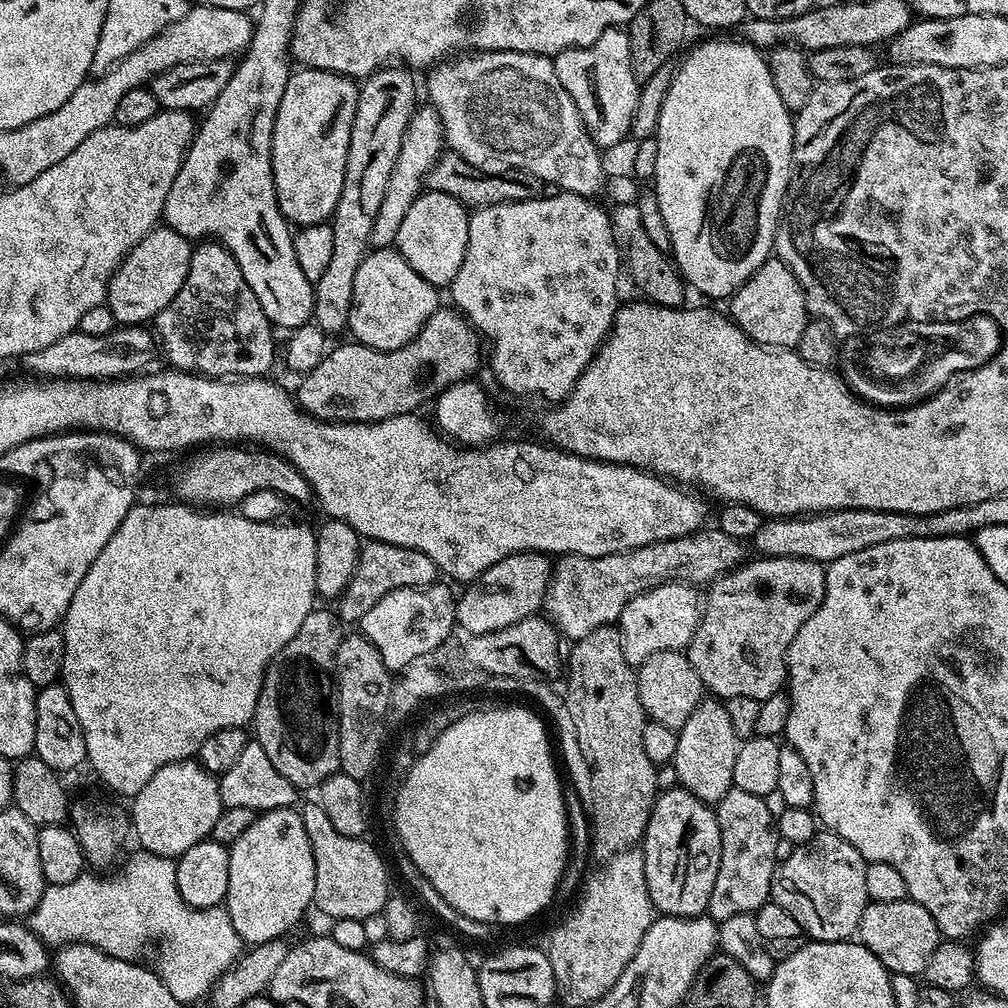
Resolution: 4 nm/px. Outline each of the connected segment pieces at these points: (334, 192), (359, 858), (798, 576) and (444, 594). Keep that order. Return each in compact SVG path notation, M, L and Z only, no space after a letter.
M301 67L296 71L289 75L282 102L278 102L278 114L272 131L272 177L276 201L285 220L292 226L305 226L331 221L338 206L350 150L350 130L354 130L354 114L358 110L360 90L353 77L327 72L324 68Z
M319 802L301 807L299 813L302 826L306 826L306 838L310 838L310 850L314 854L312 902L315 911L329 916L332 922L342 918L365 920L370 918L370 914L383 912L390 895L388 868L383 858L367 844L367 839L338 834Z
M777 556L755 559L711 581L702 600L700 625L686 649L698 678L716 698L745 696L761 701L781 691L788 678L790 642L802 630L802 622L818 610L826 590L823 564Z
M437 582L425 588L399 588L390 590L373 608L366 610L358 622L359 635L382 654L382 662L388 671L399 674L410 667L415 660L430 654L438 646L449 643L452 628L457 627L457 597L447 588L449 585Z

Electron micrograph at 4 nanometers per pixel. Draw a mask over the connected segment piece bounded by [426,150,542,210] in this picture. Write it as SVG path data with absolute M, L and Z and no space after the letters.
M451 150L445 151L436 159L426 177L427 187L431 191L450 194L450 198L454 198L469 210L519 200L538 200L541 197L541 183L541 180L534 178L534 174L526 174L526 170L505 168L495 172L483 172L478 170L478 166L470 166L470 162L466 162L457 152Z

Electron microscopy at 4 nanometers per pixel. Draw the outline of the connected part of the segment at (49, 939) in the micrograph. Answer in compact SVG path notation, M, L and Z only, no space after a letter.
M136 850L126 860L121 872L85 874L66 886L47 885L26 923L46 945L89 944L123 960L135 961L156 944L150 964L157 978L178 1002L192 1006L199 996L209 995L216 979L240 959L246 945L234 930L227 907L195 908L178 894L175 859Z

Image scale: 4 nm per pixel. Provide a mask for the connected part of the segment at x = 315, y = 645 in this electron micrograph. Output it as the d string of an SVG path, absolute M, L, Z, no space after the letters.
M313 607L312 612L306 614L302 626L298 626L298 634L294 634L294 638L290 638L290 642L282 646L280 653L269 664L256 703L255 743L260 744L262 750L266 750L278 774L282 774L282 778L286 778L286 782L290 782L298 790L319 789L322 781L340 771L340 717L336 714L334 703L334 669L342 639L340 627L342 621L331 607Z

